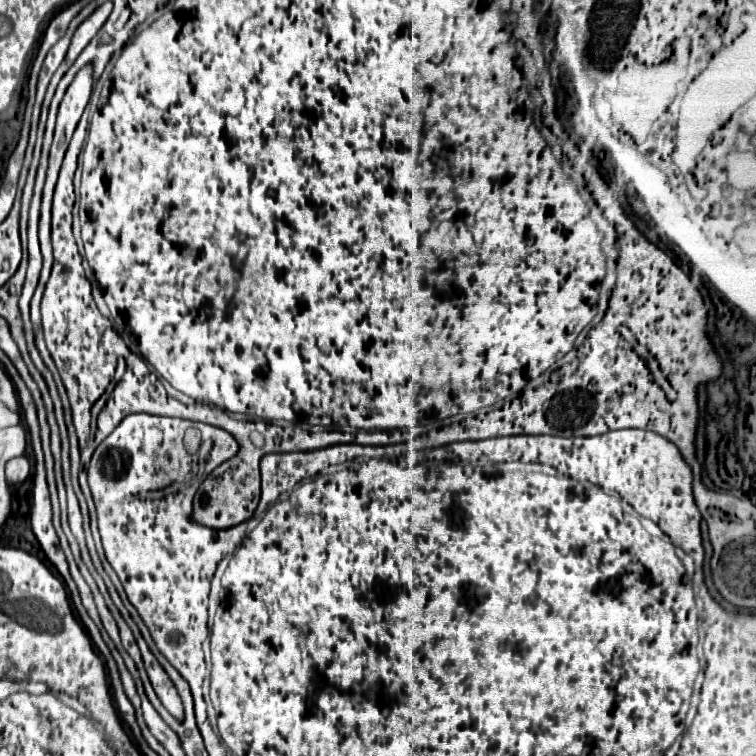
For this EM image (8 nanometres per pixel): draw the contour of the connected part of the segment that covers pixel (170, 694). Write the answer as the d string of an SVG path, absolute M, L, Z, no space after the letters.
M138 640L138 646L140 646L140 652L142 652L142 660L144 660L144 666L146 666L146 674L156 690L156 696L160 698L160 702L164 704L164 708L176 718L176 720L182 720L184 718L184 710L182 710L182 700L174 688L174 684L170 682L168 674L164 672L164 668L158 664L158 660L152 656L152 652L148 650L146 642L144 640Z

